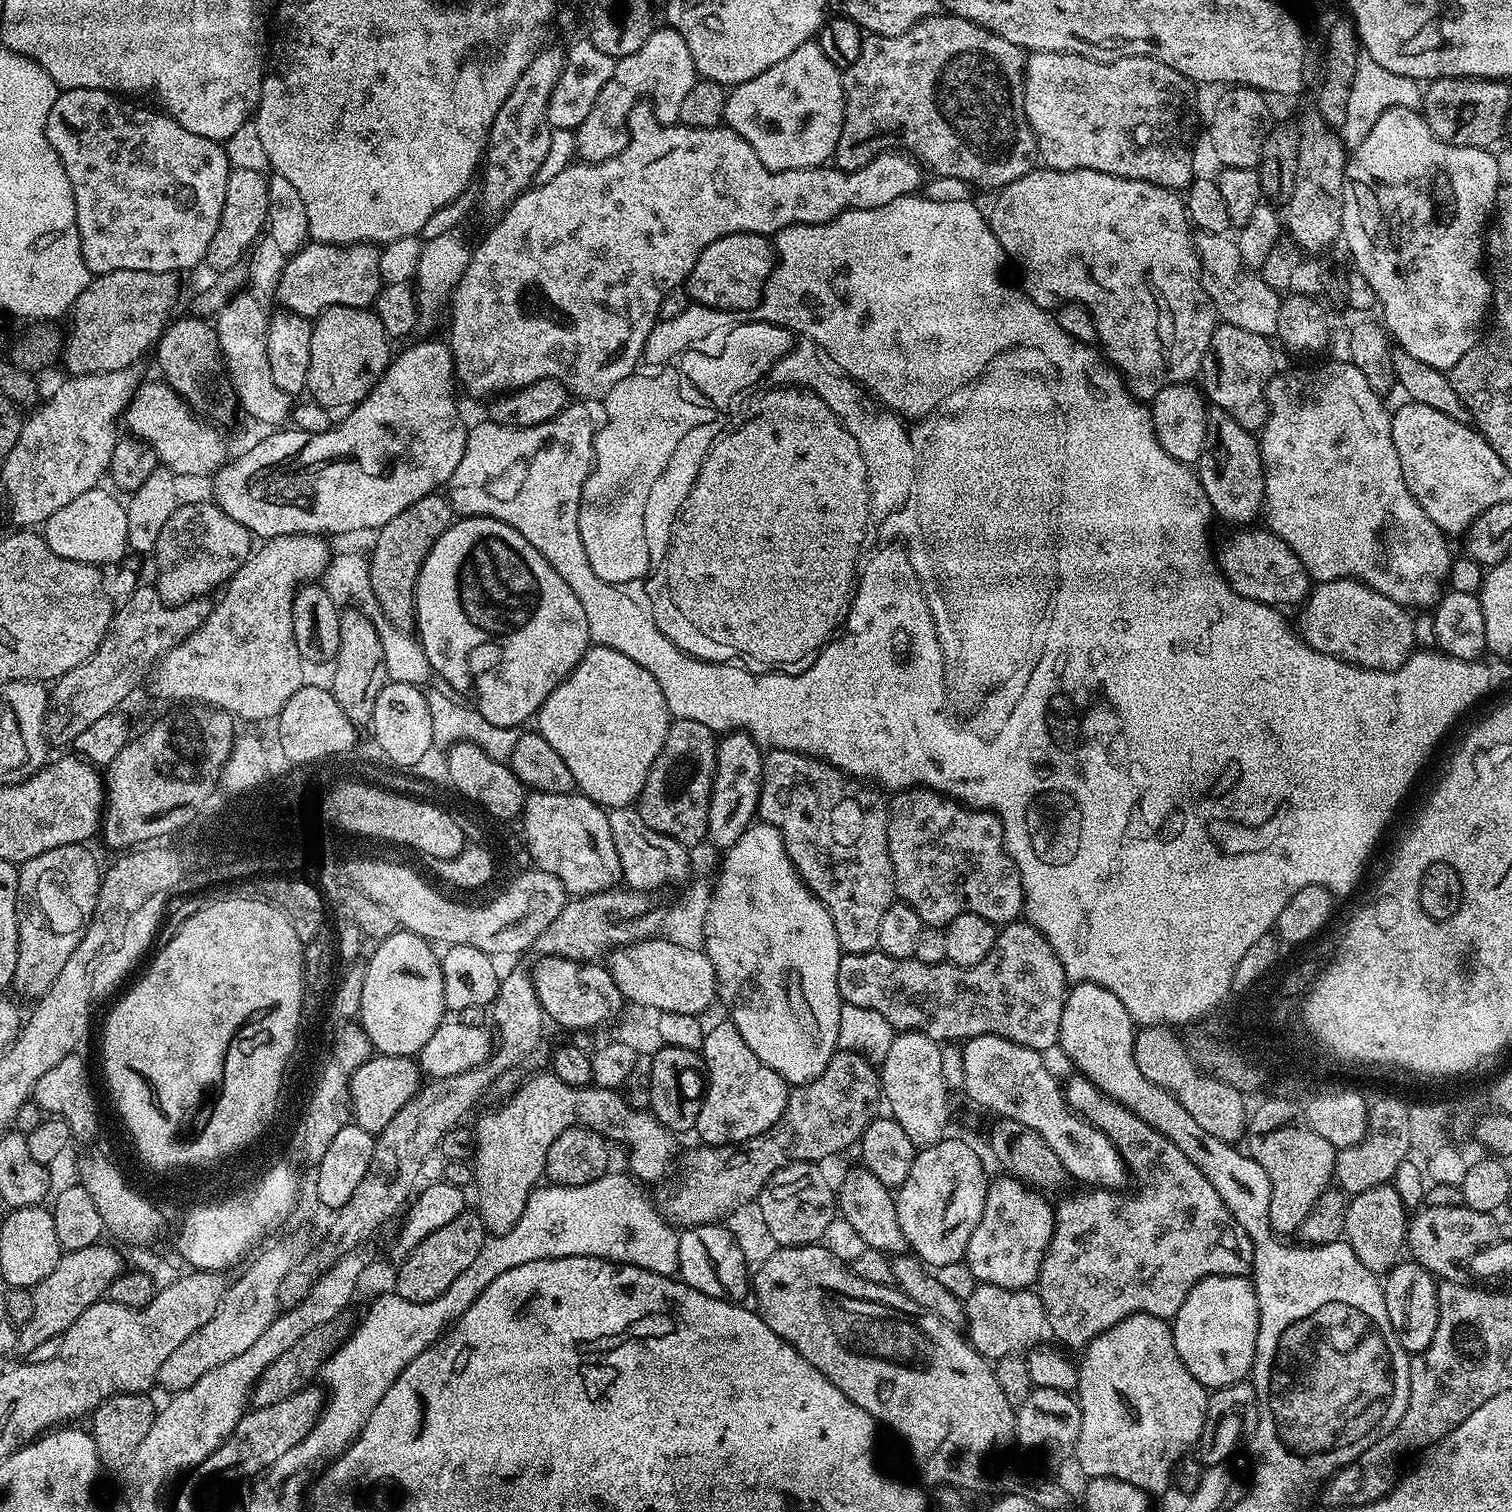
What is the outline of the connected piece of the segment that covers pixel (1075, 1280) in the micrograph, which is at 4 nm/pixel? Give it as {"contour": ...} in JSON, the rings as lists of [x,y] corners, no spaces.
{"contour":[[[1072,1074],[1068,1084],[1066,1080],[1066,1083],[1063,1085],[1062,1091],[1065,1100],[1068,1102],[1069,1109],[1075,1115],[1093,1124],[1098,1131],[1105,1132],[1116,1148],[1124,1155],[1125,1161],[1148,1160],[1148,1176],[1141,1178],[1140,1189],[1137,1192],[1132,1192],[1133,1190],[1099,1188],[1096,1186],[1091,1190],[1080,1190],[1084,1192],[1078,1193],[1077,1196],[1068,1196],[1060,1205],[1058,1203],[1055,1205],[1056,1229],[1052,1235],[1050,1246],[1044,1255],[1044,1260],[1040,1263],[1038,1295],[1044,1307],[1047,1331],[1049,1333],[1053,1332],[1061,1340],[1059,1343],[1065,1349],[1083,1349],[1095,1336],[1110,1330],[1110,1326],[1114,1326],[1126,1319],[1127,1316],[1133,1316],[1139,1312],[1156,1316],[1159,1320],[1171,1321],[1178,1314],[1186,1294],[1190,1294],[1190,1290],[1199,1280],[1205,1280],[1208,1276],[1248,1276],[1251,1273],[1252,1239],[1248,1237],[1246,1230],[1242,1230],[1242,1226],[1238,1226],[1234,1214],[1230,1214],[1230,1210],[1226,1210],[1222,1198],[1218,1198],[1218,1190],[1214,1190],[1214,1186],[1210,1186],[1210,1181],[1206,1179],[1206,1174],[1202,1174],[1202,1170],[1198,1170],[1198,1166],[1194,1166],[1194,1162],[1190,1162],[1190,1158],[1186,1158],[1186,1154],[1182,1154],[1182,1150],[1178,1150],[1178,1146],[1168,1136],[1162,1135],[1158,1129],[1152,1128],[1151,1125],[1136,1116],[1126,1106],[1122,1106],[1116,1100],[1111,1100],[1101,1088],[1094,1086],[1094,1082],[1090,1082],[1084,1076]]]}

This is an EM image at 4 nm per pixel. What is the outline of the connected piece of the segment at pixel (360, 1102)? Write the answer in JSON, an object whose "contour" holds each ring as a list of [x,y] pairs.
{"contour":[[[373,1054],[366,1063],[358,1066],[358,1070],[354,1070],[352,1079],[348,1082],[351,1119],[362,1126],[362,1130],[378,1134],[421,1087],[422,1073],[419,1063],[413,1057]]]}

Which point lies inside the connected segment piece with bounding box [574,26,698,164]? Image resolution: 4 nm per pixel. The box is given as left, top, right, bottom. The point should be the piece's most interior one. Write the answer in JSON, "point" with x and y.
{"point":[661,70]}

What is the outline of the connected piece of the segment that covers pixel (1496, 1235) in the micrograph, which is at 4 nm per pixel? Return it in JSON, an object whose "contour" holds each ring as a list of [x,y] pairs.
{"contour":[[[1460,1206],[1421,1207],[1411,1217],[1408,1226],[1407,1251],[1411,1259],[1441,1281],[1459,1281],[1460,1263],[1463,1265],[1477,1251],[1501,1239],[1502,1233],[1496,1225],[1496,1219],[1491,1212],[1479,1212]]]}

